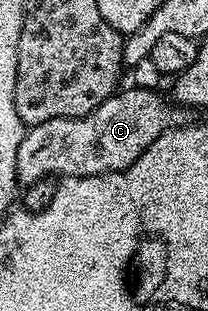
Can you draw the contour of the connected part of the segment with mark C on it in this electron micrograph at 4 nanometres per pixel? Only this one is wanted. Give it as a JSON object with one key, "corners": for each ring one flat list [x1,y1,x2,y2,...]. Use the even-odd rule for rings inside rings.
{"corners":[[133,85,127,87,127,91,122,89,110,95,84,117,53,119,30,127,16,157,19,180,29,185,50,176,79,179,123,171,146,152,156,137,187,122,187,112,181,106,166,104,157,95,157,90]]}

